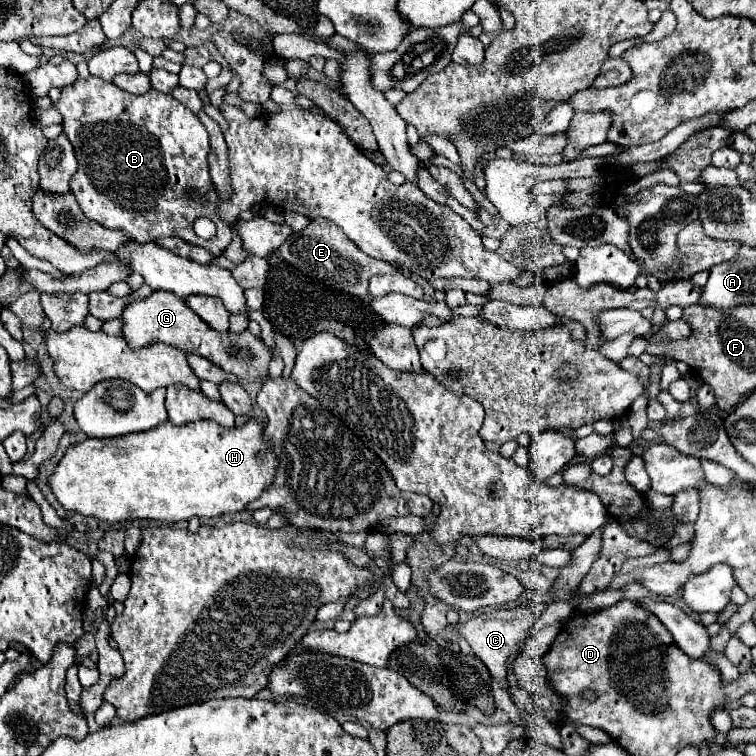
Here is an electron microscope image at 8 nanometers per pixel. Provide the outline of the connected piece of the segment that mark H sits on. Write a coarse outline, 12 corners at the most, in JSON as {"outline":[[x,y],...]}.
{"outline":[[249,418],[89,438],[49,484],[105,522],[243,512],[277,456]]}

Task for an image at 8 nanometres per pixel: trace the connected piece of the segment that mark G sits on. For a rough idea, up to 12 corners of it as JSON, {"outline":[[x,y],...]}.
{"outline":[[157,290],[129,304],[123,338],[159,340],[241,382],[269,378],[273,354],[249,330],[217,332]]}

